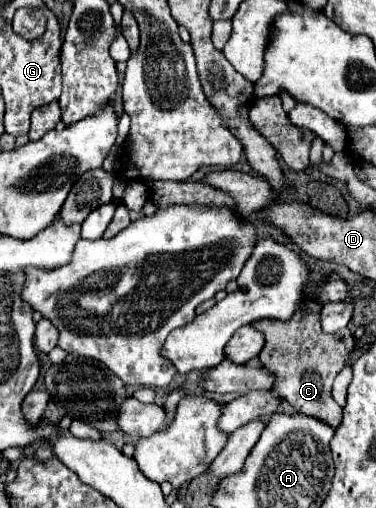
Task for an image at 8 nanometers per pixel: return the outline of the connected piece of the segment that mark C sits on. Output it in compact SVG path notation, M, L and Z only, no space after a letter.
M297 310L295 316L287 322L281 320L259 320L255 324L265 336L265 345L259 354L261 368L269 370L275 376L273 392L285 398L297 412L319 418L331 428L341 424L341 406L331 398L333 378L343 370L347 352L353 350L353 334L349 328L335 334L325 334L321 330L319 314L301 316Z

